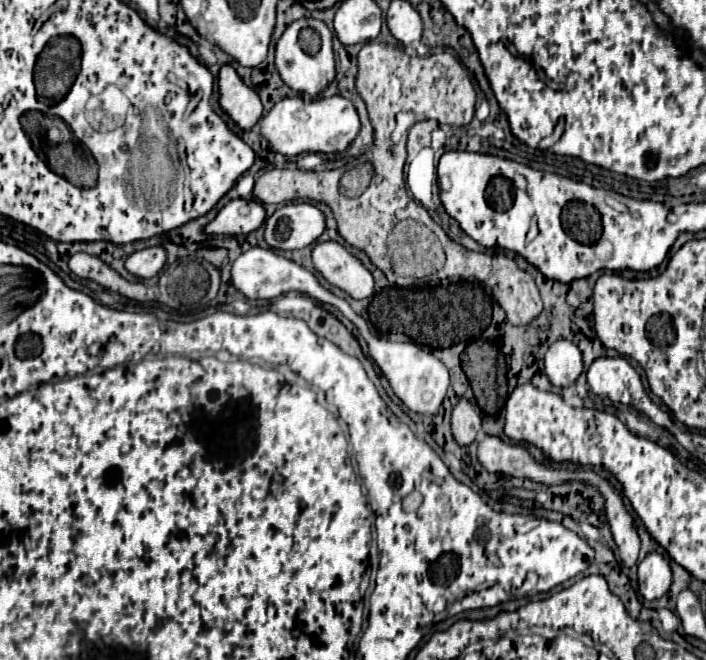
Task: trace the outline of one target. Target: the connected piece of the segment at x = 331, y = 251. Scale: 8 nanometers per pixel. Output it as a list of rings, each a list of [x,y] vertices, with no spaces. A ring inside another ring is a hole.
[[[335,241],[317,243],[313,247],[313,265],[331,285],[343,289],[353,299],[373,295],[373,275],[343,245]]]

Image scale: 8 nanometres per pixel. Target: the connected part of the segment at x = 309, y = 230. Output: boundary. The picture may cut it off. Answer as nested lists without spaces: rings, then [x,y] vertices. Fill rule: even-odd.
[[[289,203],[265,221],[265,243],[271,249],[295,251],[317,241],[325,231],[323,213],[311,203]]]

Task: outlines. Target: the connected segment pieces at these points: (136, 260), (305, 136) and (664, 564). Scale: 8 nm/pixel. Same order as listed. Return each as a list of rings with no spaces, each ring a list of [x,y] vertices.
[[[161,245],[147,247],[147,249],[141,249],[141,251],[135,251],[127,257],[125,269],[135,277],[151,279],[163,269],[165,259],[167,259],[167,255],[165,255],[165,249]]]
[[[303,97],[279,101],[261,121],[261,135],[273,151],[293,157],[301,153],[343,153],[357,137],[361,123],[355,107],[345,97],[319,97],[305,101]]]
[[[649,553],[639,563],[637,583],[639,583],[639,593],[643,595],[645,601],[653,601],[653,599],[663,597],[671,587],[669,561],[663,559],[659,553]]]

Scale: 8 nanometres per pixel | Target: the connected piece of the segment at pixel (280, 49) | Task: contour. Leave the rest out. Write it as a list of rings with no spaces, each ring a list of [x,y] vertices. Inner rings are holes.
[[[299,19],[293,21],[285,33],[281,35],[281,39],[277,41],[277,51],[275,51],[275,67],[277,73],[281,75],[283,83],[289,85],[293,91],[297,93],[307,93],[311,97],[319,97],[335,79],[335,57],[333,57],[333,45],[331,45],[331,31],[327,29],[327,25],[323,21],[313,21],[313,19]],[[303,27],[313,27],[319,35],[321,35],[321,51],[317,55],[307,55],[301,51],[299,47],[299,31]]]

